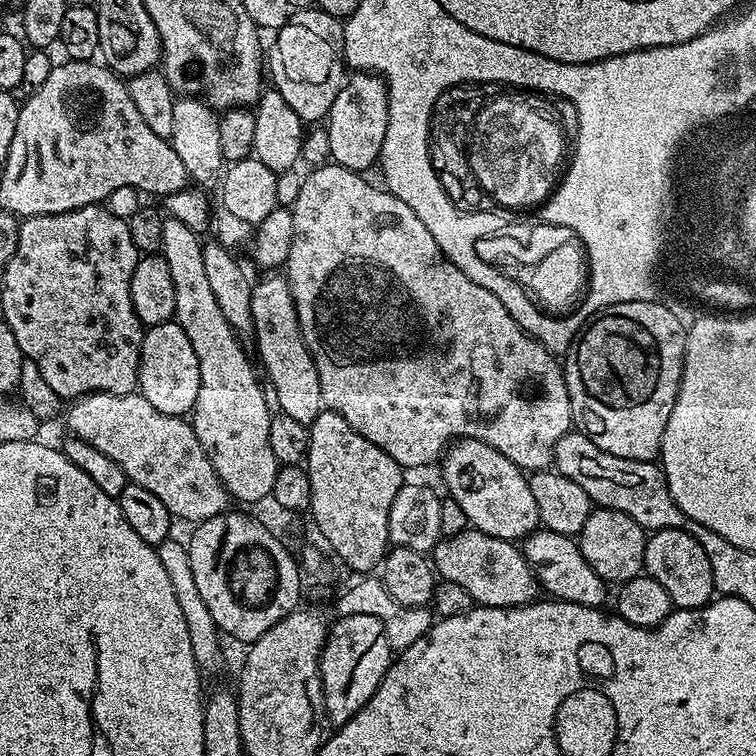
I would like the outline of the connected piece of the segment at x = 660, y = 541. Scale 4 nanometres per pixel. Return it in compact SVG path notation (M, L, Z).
M658 528L644 542L644 572L652 576L670 594L676 608L700 608L713 599L716 587L706 550L687 528Z

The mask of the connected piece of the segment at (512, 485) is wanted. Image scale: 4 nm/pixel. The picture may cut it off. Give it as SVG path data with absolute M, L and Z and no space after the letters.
M459 439L450 444L442 457L447 495L462 508L469 525L482 534L513 542L537 531L540 519L534 494L530 494L528 476L510 458L481 440Z

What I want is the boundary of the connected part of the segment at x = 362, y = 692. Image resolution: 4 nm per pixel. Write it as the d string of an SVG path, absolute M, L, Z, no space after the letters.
M350 614L331 621L324 648L320 651L320 681L324 691L324 711L327 723L345 724L378 690L382 678L392 665L394 651L386 638L382 623L369 614Z

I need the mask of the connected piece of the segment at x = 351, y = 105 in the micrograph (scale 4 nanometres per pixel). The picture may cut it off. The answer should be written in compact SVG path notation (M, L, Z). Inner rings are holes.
M353 71L345 79L344 87L338 90L326 117L331 163L351 172L367 173L367 168L377 163L386 138L388 121L388 86L375 74Z

